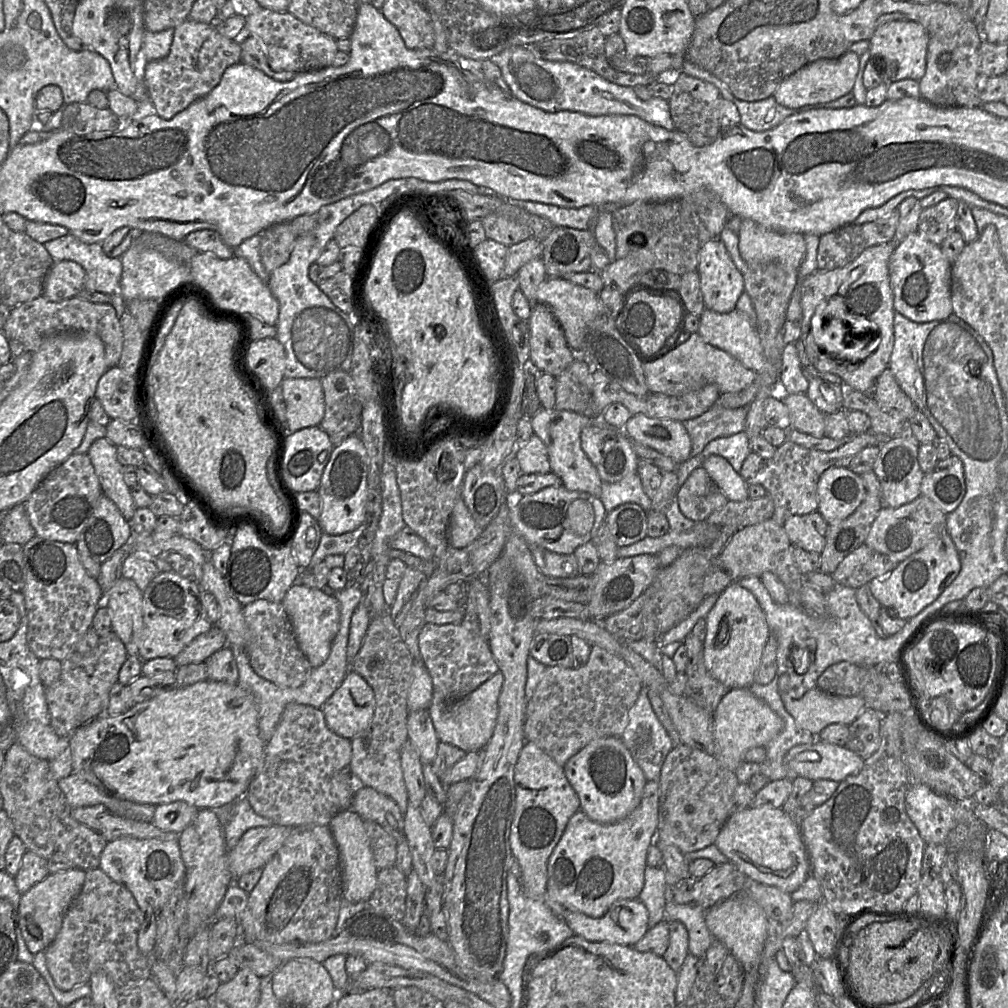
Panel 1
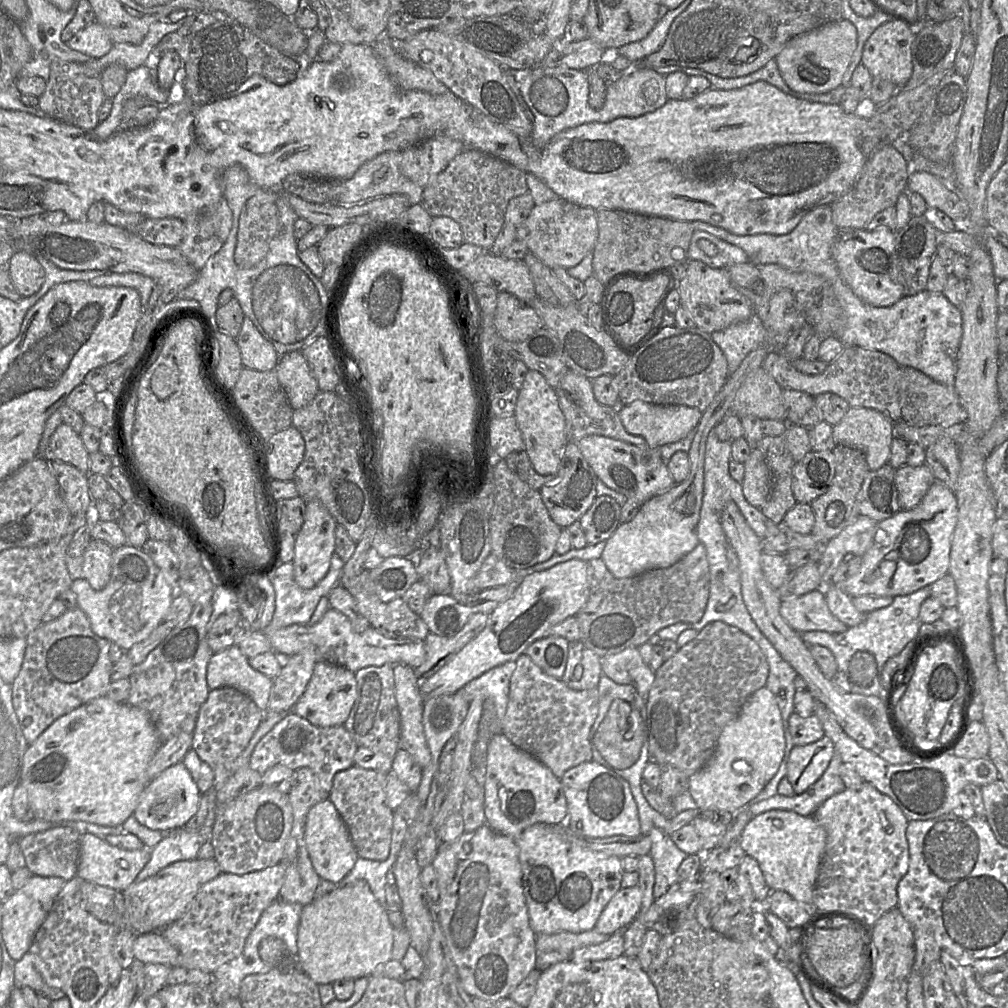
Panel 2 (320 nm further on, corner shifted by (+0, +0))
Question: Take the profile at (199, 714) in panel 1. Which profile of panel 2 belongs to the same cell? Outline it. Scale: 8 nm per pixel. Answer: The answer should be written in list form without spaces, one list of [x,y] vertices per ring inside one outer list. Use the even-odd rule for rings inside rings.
[[[106,696],[90,700],[71,712],[59,717],[28,746],[23,758],[20,784],[26,788],[29,805],[32,808],[35,819],[48,822],[86,821],[102,826],[121,826],[135,811],[141,793],[150,782],[147,778],[146,769],[161,743],[150,716],[145,710],[130,705],[127,702],[115,702]]]

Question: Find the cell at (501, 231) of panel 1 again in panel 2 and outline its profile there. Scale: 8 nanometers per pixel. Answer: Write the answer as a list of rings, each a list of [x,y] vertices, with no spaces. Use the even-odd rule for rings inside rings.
[[[464,148],[448,166],[434,175],[424,187],[422,206],[432,216],[446,216],[456,221],[463,232],[464,243],[489,251],[505,224],[505,212],[511,199],[528,192],[527,173],[516,166],[474,148]]]

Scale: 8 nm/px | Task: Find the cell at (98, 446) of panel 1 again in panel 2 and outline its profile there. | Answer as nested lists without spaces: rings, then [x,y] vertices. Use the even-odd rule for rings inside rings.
[[[65,423],[60,424],[51,435],[42,455],[47,461],[61,461],[90,474],[89,453],[80,435]]]

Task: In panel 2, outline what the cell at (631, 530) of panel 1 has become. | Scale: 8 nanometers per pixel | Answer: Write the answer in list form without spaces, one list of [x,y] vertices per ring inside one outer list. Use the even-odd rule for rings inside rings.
[[[596,496],[591,507],[579,519],[588,544],[608,541],[621,524],[621,505],[613,498]]]

